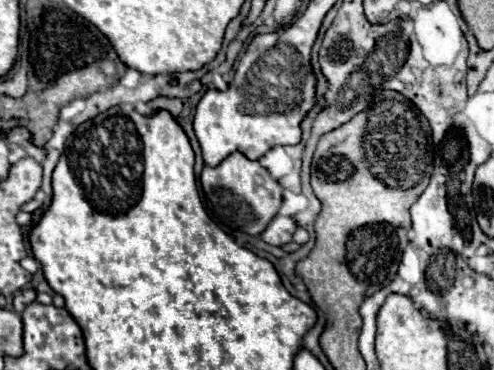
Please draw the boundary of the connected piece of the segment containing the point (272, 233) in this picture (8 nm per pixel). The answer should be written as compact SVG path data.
M276 216L268 228L260 234L260 238L266 242L266 244L272 244L272 246L284 246L288 242L292 242L292 234L296 232L296 222L294 218L286 218L286 216Z

